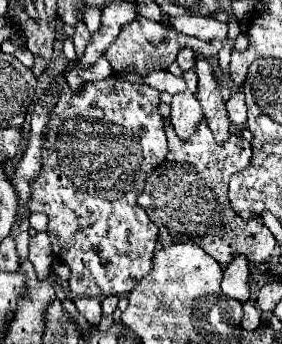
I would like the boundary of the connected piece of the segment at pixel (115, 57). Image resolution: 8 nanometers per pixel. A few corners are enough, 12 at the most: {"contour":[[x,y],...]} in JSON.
{"contour":[[138,16],[104,52],[114,72],[166,70],[180,48],[212,44]]}

